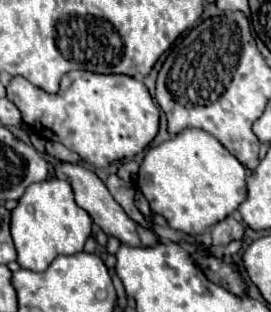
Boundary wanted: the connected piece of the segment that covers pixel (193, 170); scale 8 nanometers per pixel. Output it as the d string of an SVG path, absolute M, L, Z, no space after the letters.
M186 128L178 136L150 148L140 164L136 188L150 202L150 210L192 236L222 222L246 198L246 168L208 132Z

